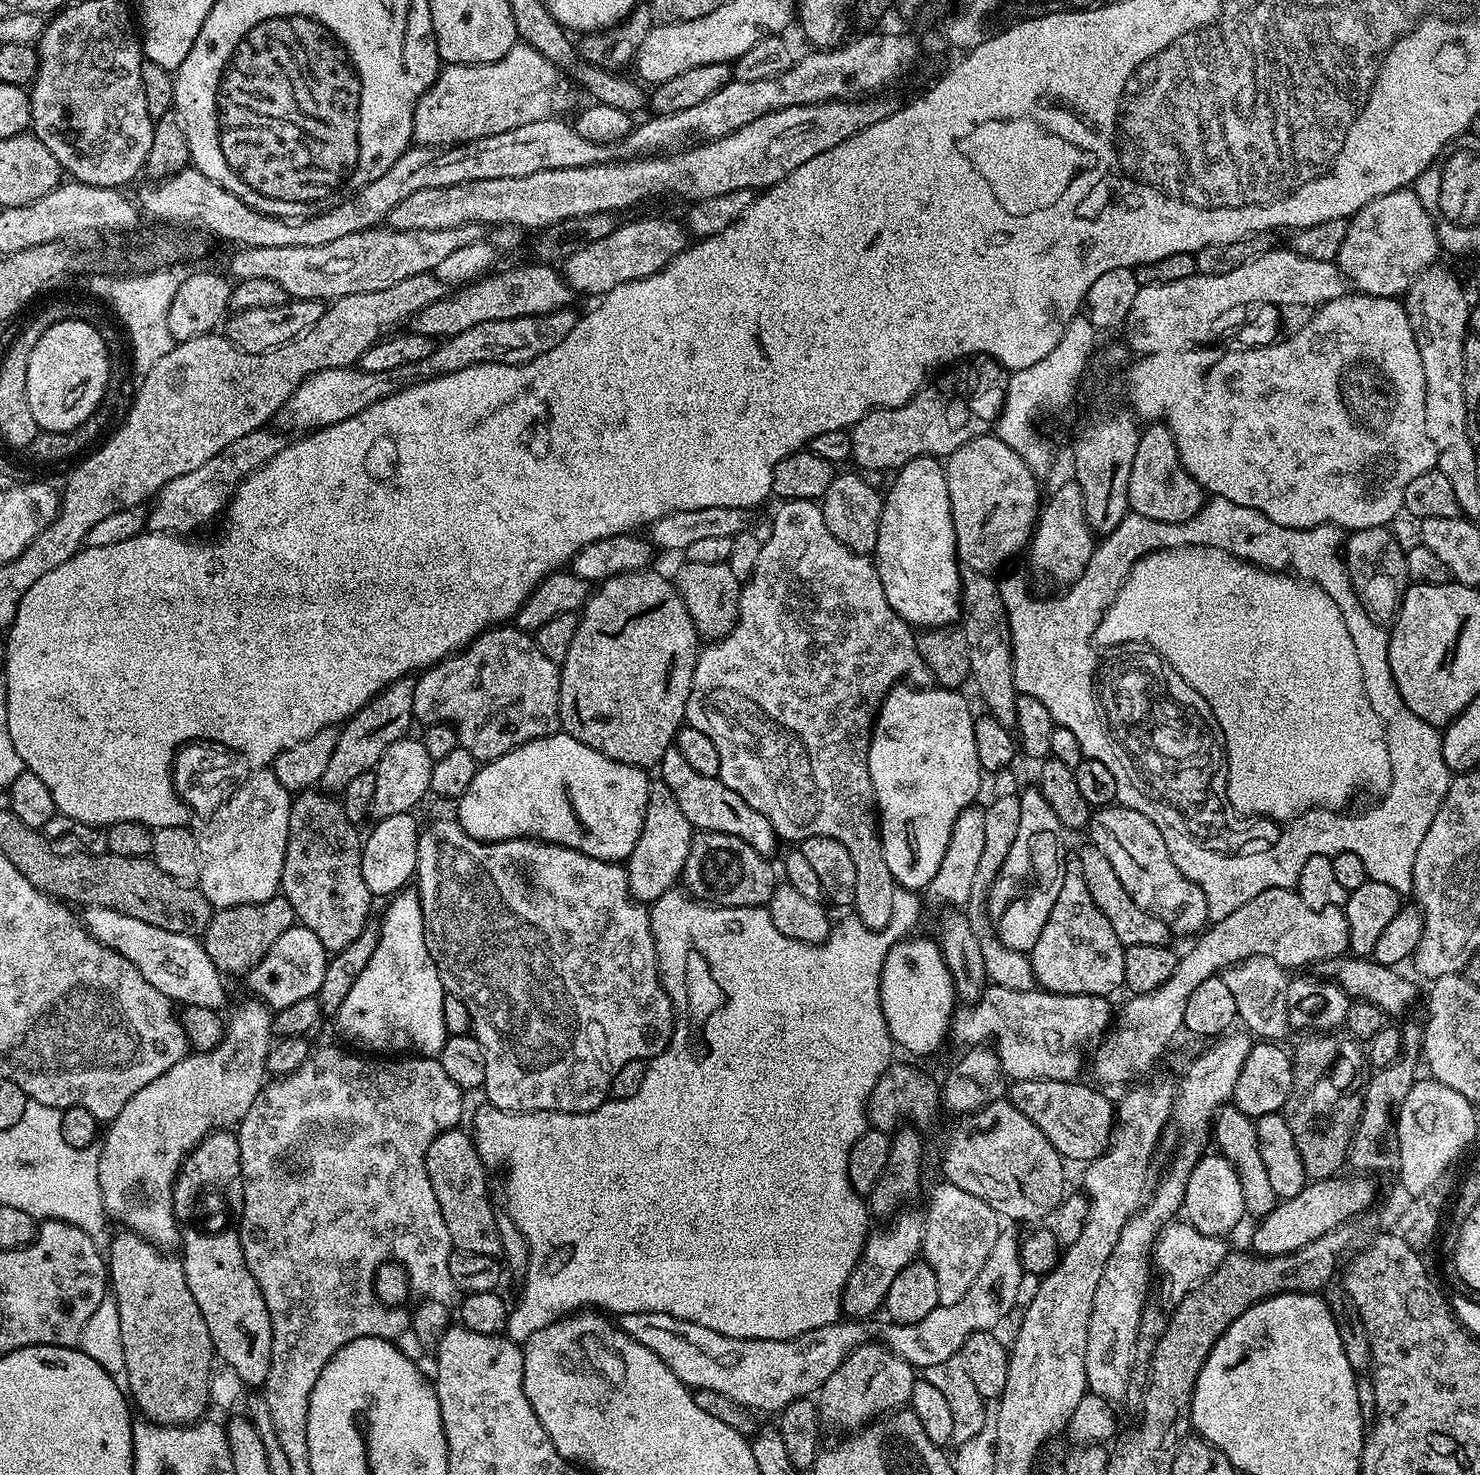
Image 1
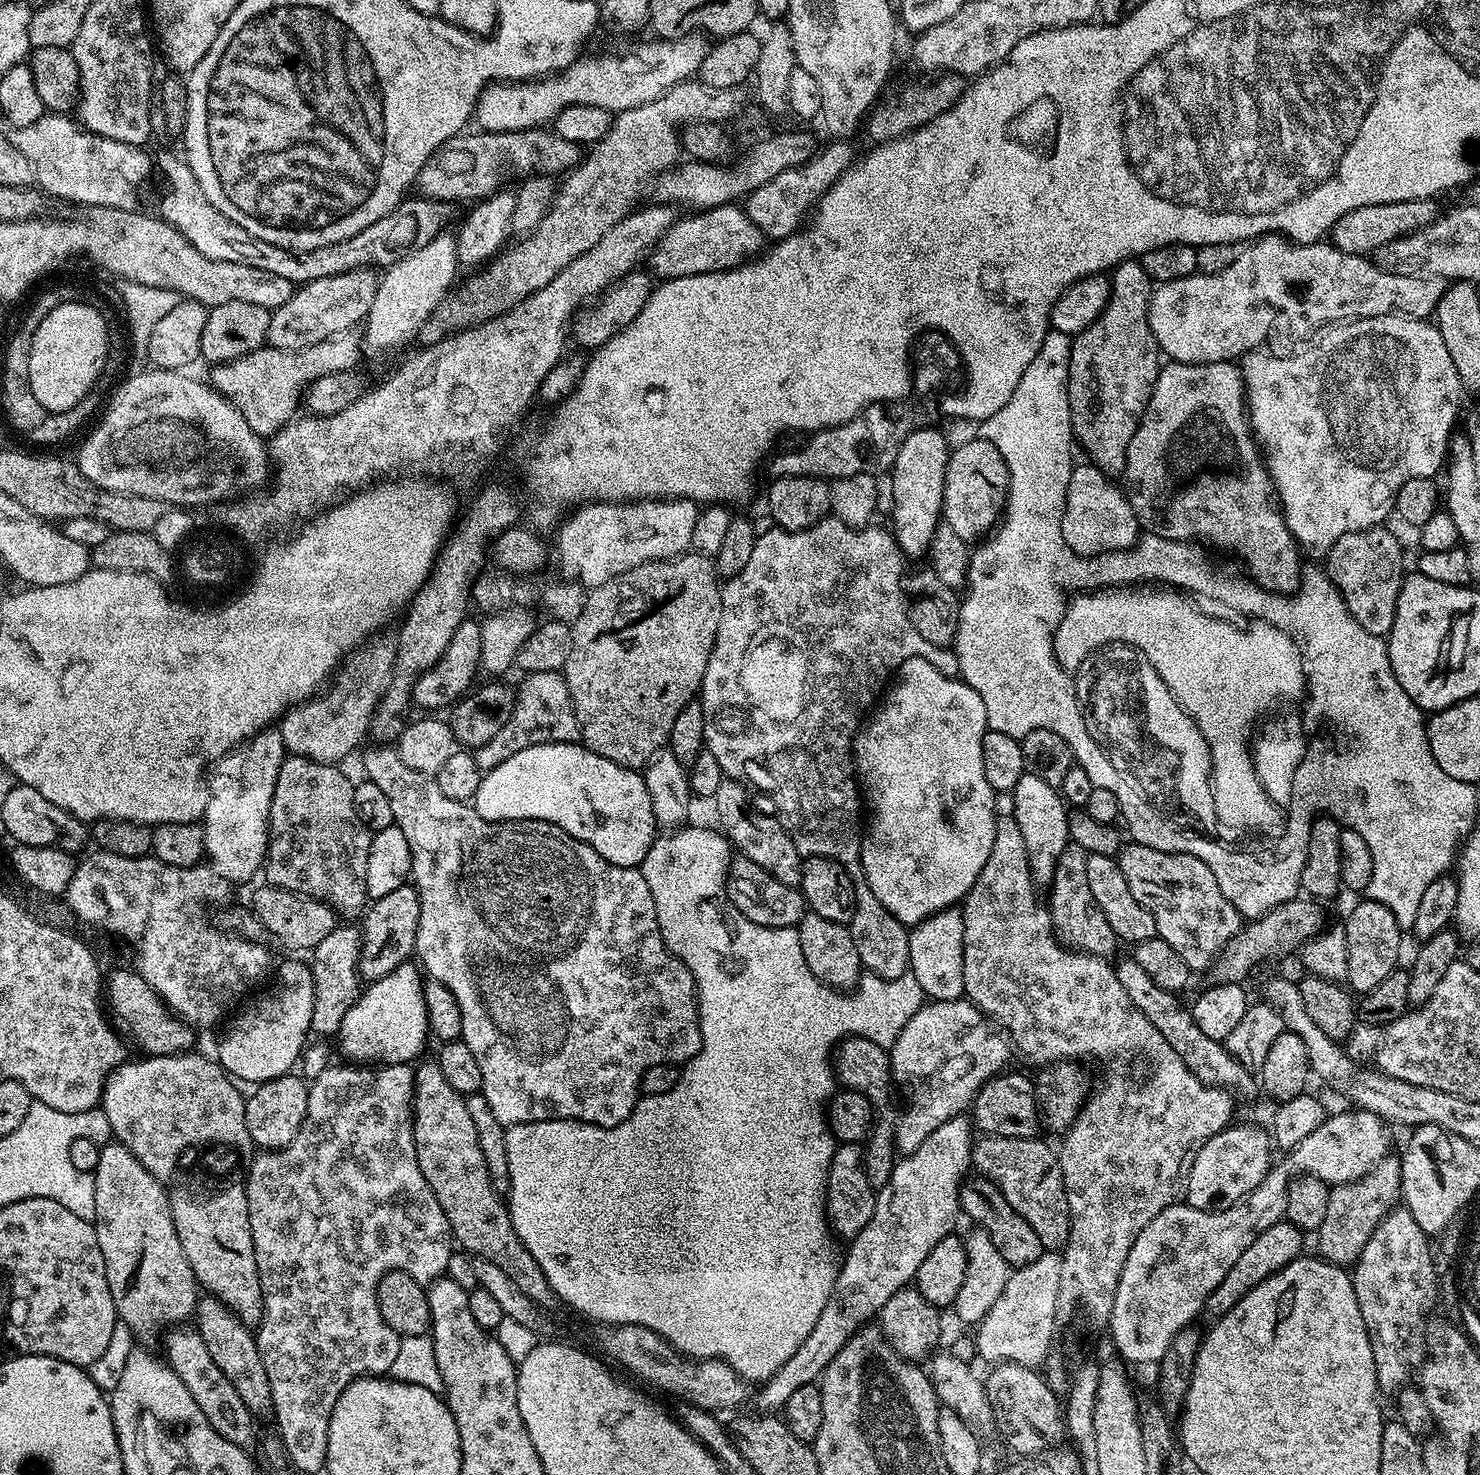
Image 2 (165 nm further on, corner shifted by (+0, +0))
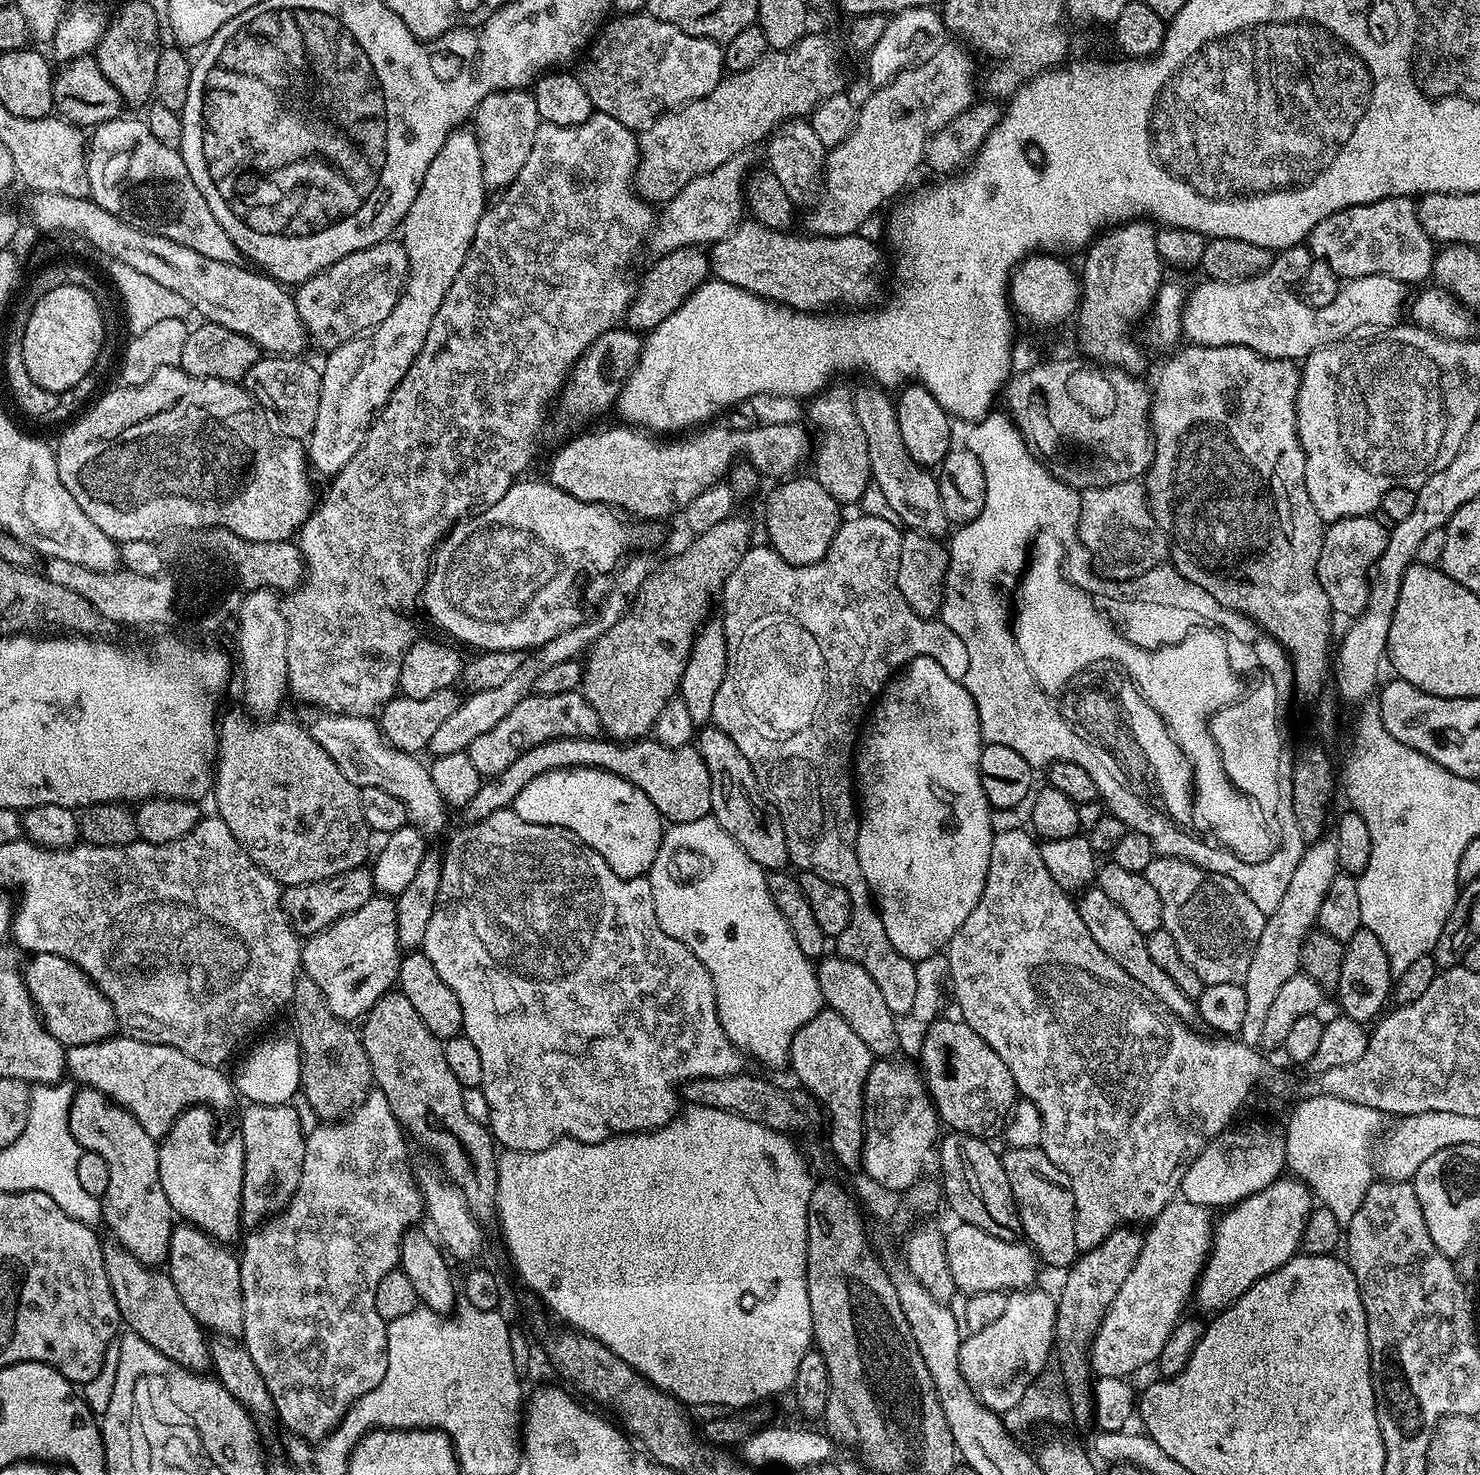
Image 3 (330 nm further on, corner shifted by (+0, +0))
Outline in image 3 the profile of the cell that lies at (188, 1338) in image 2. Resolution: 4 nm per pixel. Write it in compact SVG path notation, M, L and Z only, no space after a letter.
M109 1241L103 1243L103 1261L125 1327L186 1369L199 1373L207 1371L211 1367L211 1345L207 1333L183 1305L173 1280L165 1271L134 1258L117 1241Z

